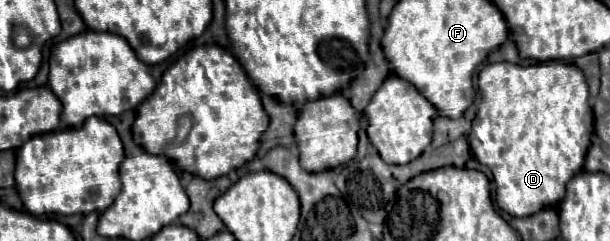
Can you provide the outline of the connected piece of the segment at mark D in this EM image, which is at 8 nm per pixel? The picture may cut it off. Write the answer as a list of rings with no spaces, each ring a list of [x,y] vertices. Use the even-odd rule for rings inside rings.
[[[506,61],[504,63],[490,63],[478,75],[478,89],[480,89],[480,105],[478,105],[478,113],[476,113],[474,123],[472,123],[472,135],[468,135],[467,139],[472,155],[482,165],[486,165],[492,171],[492,175],[494,175],[498,207],[502,211],[514,215],[514,217],[528,217],[528,215],[534,215],[536,211],[540,211],[544,207],[556,207],[560,203],[560,199],[564,197],[564,187],[566,187],[568,179],[572,175],[576,175],[578,171],[582,171],[584,155],[586,155],[588,145],[590,145],[588,135],[592,133],[592,123],[590,123],[592,121],[592,109],[588,105],[588,85],[586,85],[584,73],[576,65],[564,63],[564,61],[548,61],[548,63],[528,65],[528,67],[522,67],[522,65],[516,65],[516,63],[506,63]]]

